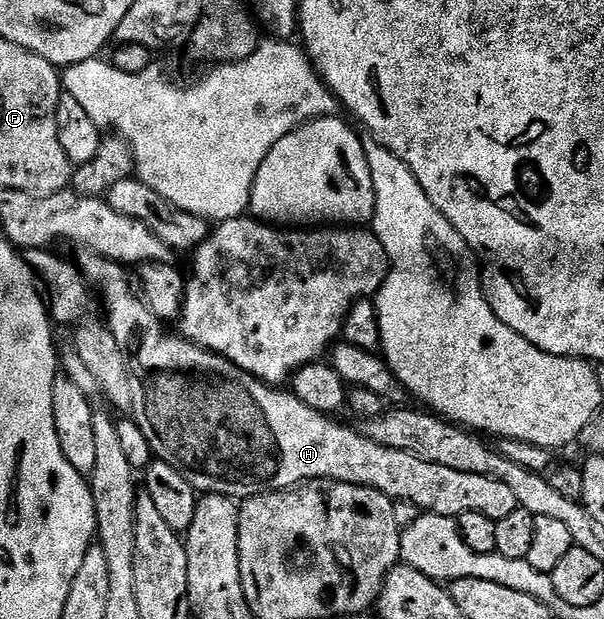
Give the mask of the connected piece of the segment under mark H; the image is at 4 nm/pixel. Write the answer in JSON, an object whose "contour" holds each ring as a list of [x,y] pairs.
{"contour":[[[83,251],[80,254],[80,257],[77,257],[79,270],[83,273],[83,278],[87,280],[92,290],[98,296],[99,293],[103,296],[103,305],[107,308],[106,324],[113,331],[113,335],[120,347],[127,350],[127,356],[131,362],[133,420],[139,425],[141,431],[145,431],[149,447],[155,452],[156,458],[169,463],[173,467],[177,467],[177,471],[181,471],[181,475],[185,475],[185,479],[189,479],[191,486],[200,494],[220,493],[226,497],[246,499],[256,497],[262,493],[277,493],[280,489],[294,489],[312,481],[340,481],[341,483],[353,483],[361,487],[373,487],[396,503],[410,503],[415,506],[416,510],[423,513],[436,513],[442,517],[457,519],[461,515],[465,515],[465,511],[477,511],[481,515],[489,515],[489,519],[500,521],[505,519],[505,515],[513,515],[513,511],[519,508],[517,495],[513,495],[512,489],[497,479],[489,479],[485,475],[469,475],[469,471],[453,471],[453,467],[441,467],[441,463],[429,463],[425,459],[417,459],[405,451],[397,451],[396,449],[385,447],[381,443],[366,437],[358,428],[350,429],[349,426],[335,421],[339,419],[332,419],[328,414],[313,411],[313,407],[301,403],[301,399],[295,396],[294,392],[287,391],[287,393],[282,393],[284,391],[282,388],[272,387],[265,381],[259,381],[252,373],[247,373],[241,367],[237,367],[229,359],[225,359],[216,353],[211,353],[208,349],[202,349],[199,345],[194,345],[192,341],[187,340],[186,337],[178,332],[163,333],[163,329],[165,329],[164,322],[160,321],[157,315],[153,315],[153,311],[147,306],[147,302],[137,292],[132,278],[131,281],[127,278],[128,270],[124,266],[117,261],[110,261],[107,257],[102,257],[99,253]]]}

